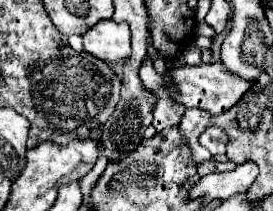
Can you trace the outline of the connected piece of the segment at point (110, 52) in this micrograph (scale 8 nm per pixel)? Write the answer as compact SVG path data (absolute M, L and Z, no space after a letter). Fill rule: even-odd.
M105 19L83 33L83 49L105 63L115 63L123 61L131 53L129 39L127 23Z

